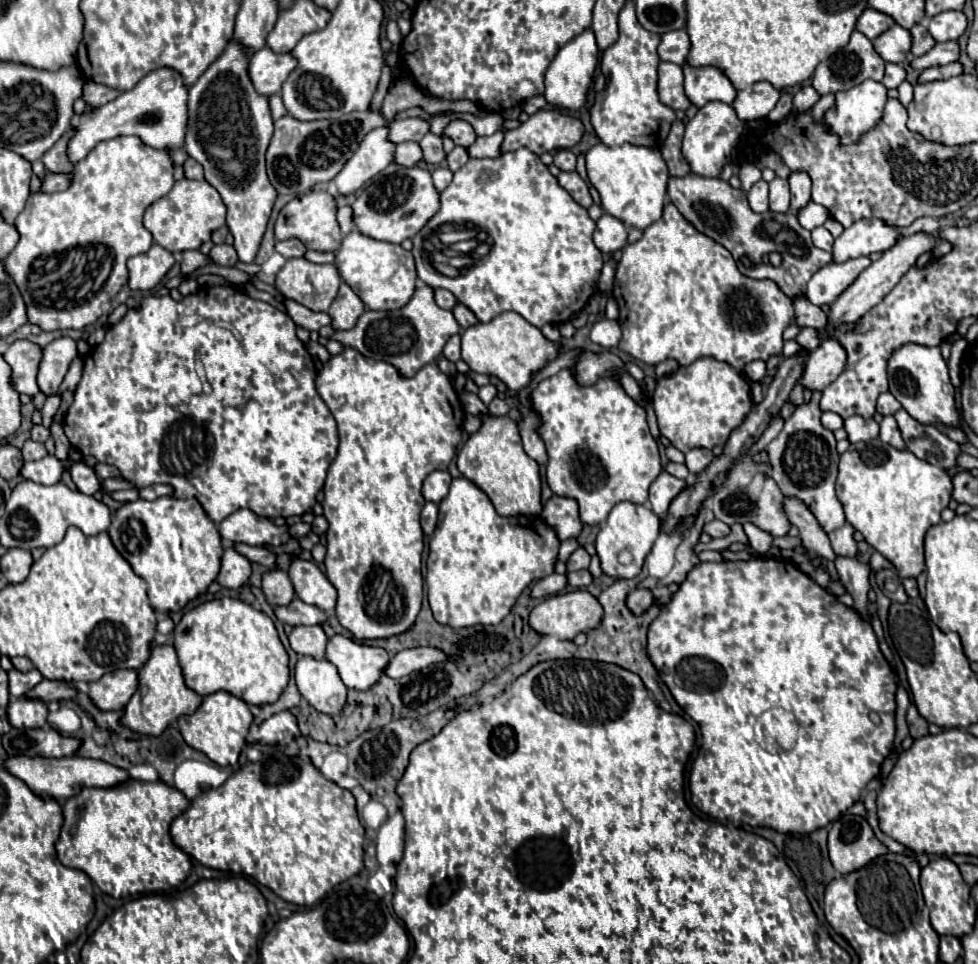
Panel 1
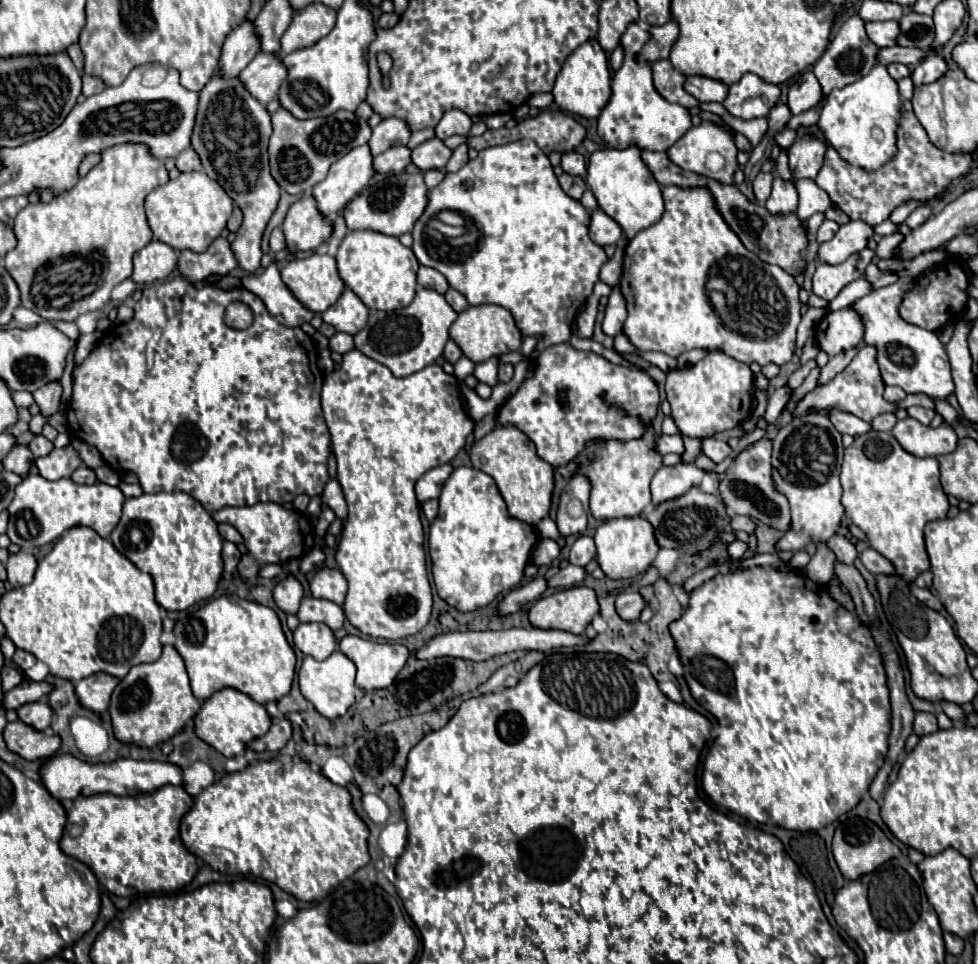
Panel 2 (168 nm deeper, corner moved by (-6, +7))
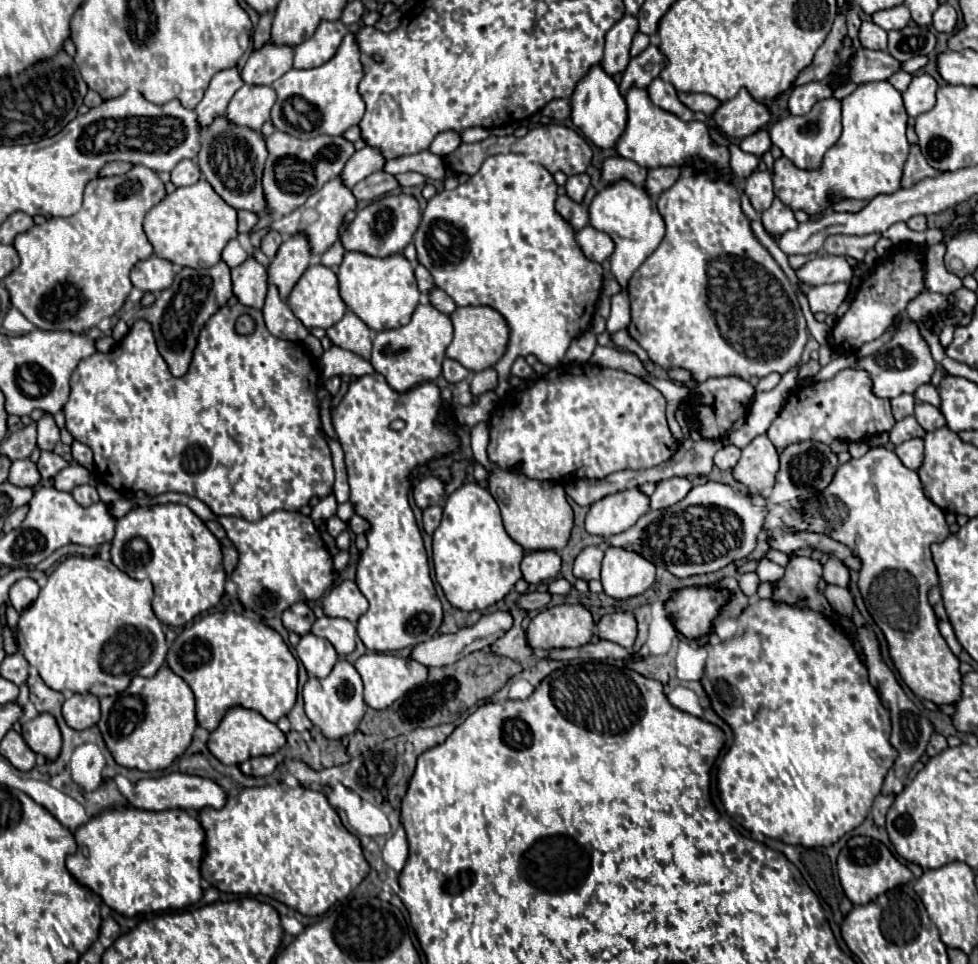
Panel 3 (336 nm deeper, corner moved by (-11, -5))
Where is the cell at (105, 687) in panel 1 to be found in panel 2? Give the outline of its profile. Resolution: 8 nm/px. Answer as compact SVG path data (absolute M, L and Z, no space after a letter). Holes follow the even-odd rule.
M96 672L92 676L82 678L74 684L74 692L78 696L78 702L90 710L90 712L106 712L110 704L110 694L116 688L118 680L110 674Z

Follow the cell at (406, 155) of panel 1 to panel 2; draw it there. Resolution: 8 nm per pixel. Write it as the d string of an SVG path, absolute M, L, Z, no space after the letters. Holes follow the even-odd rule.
M394 146L374 158L374 172L400 174L410 164L410 154L406 146Z

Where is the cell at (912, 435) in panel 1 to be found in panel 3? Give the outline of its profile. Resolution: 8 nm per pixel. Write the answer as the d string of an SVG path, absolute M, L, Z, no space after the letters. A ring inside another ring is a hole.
M919 402L919 404L915 406L915 418L917 418L919 426L921 426L923 430L927 430L927 432L939 430L939 428L945 426L945 418L943 418L943 414L941 414L935 406L931 406L931 404L923 404L923 402Z

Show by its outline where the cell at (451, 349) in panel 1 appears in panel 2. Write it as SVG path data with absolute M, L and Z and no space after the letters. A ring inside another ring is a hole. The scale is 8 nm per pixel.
M448 340L448 342L446 342L446 346L444 346L444 354L442 354L442 356L446 358L446 362L456 364L456 362L458 362L458 358L462 356L462 350L456 346L456 342L454 342L454 340Z

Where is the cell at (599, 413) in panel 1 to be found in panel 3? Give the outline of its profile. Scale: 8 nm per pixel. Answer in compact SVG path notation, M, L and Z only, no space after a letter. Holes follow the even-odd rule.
M639 488L623 490L591 504L585 518L585 528L589 534L597 536L621 534L629 530L647 512L649 512L647 494L643 494Z

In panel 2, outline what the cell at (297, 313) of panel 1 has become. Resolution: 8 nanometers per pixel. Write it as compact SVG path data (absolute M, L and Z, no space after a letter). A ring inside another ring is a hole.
M270 264L264 272L248 274L242 278L242 286L250 292L254 292L268 308L268 312L282 320L286 326L300 326L304 322L312 320L312 312L304 308L294 294L286 288L286 284L280 278L280 270L276 264Z

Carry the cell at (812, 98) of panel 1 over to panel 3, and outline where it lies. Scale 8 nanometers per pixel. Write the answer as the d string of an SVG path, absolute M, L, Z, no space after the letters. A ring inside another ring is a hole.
M807 82L803 86L795 86L789 96L789 112L799 116L807 114L815 102L825 100L833 94L831 88L827 88L825 82Z

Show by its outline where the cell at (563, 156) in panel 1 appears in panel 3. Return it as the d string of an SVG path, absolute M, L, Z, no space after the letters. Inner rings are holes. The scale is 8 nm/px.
M575 174L575 176L571 176L569 180L567 180L567 184L565 184L565 190L567 190L567 194L575 200L575 202L583 202L583 196L585 196L585 192L587 192L587 188L589 188L589 184L591 184L591 178L589 178L589 174Z

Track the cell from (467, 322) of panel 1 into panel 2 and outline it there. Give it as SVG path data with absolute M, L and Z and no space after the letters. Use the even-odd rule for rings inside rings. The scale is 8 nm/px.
M448 288L448 290L446 290L446 294L444 294L444 298L446 298L446 302L448 302L456 312L462 312L462 310L466 310L466 308L468 308L466 298L464 298L458 290L454 290L454 288Z

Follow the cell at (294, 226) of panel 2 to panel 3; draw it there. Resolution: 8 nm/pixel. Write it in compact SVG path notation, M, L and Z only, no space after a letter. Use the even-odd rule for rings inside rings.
M303 232L289 236L281 244L275 260L271 262L271 268L267 272L269 284L275 284L281 296L287 298L295 282L307 270L309 262L311 262L311 246L309 246L307 236Z

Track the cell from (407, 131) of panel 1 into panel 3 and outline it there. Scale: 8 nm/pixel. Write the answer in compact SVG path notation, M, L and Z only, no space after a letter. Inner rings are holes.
M365 146L363 150L357 150L355 156L351 156L351 160L347 162L347 168L343 168L343 172L341 172L341 178L345 180L347 186L353 188L363 178L381 170L385 166L385 162L387 162L385 156L377 148Z

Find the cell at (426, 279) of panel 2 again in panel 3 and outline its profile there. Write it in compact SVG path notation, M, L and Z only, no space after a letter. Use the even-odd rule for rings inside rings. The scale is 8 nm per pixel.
M421 264L415 266L415 278L417 278L417 284L419 284L419 292L421 294L429 294L433 288L435 288L435 282L433 282L433 276L427 272L427 268L423 268Z

